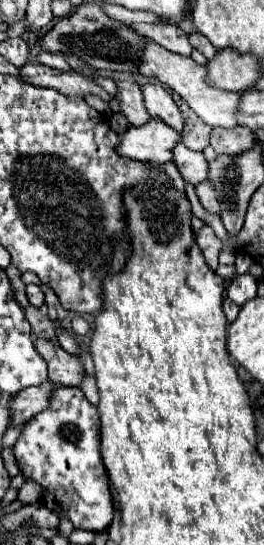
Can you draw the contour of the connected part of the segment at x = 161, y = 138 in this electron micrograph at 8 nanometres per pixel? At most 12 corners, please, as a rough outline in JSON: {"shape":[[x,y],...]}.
{"shape":[[153,117],[121,135],[115,151],[167,163],[181,135]]}

